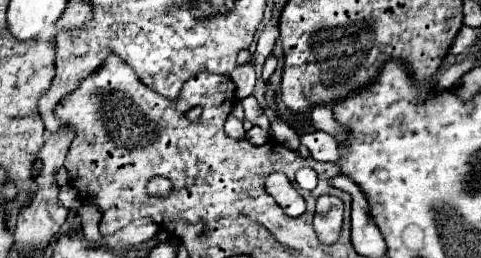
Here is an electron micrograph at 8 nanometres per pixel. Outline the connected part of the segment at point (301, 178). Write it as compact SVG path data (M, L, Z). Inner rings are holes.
M309 167L300 168L295 174L295 180L302 189L313 190L317 184L316 173Z

